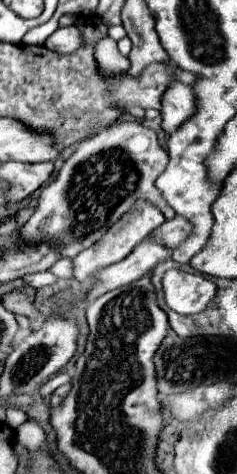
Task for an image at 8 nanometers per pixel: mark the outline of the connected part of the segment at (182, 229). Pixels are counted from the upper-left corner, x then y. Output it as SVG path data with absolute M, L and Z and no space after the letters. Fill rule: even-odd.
M174 216L172 220L164 222L154 234L160 242L164 242L164 246L176 248L176 246L180 246L180 242L184 242L188 238L190 232L192 232L192 224L186 218Z

